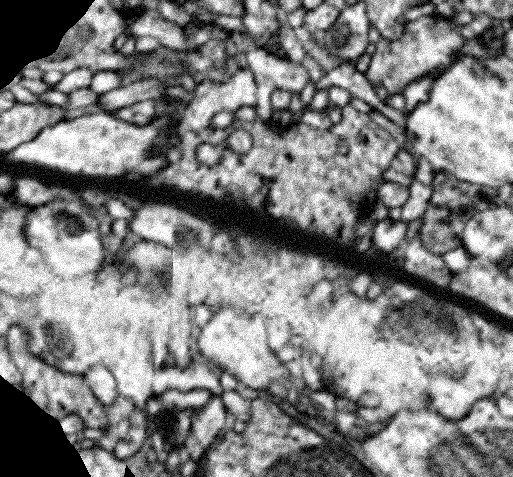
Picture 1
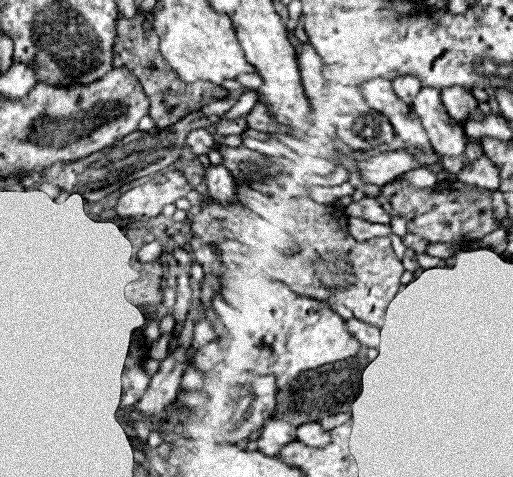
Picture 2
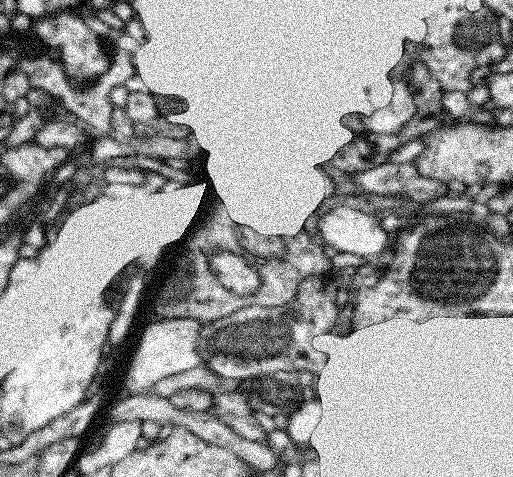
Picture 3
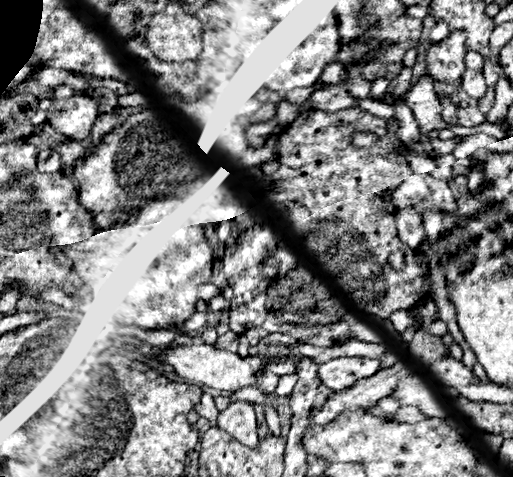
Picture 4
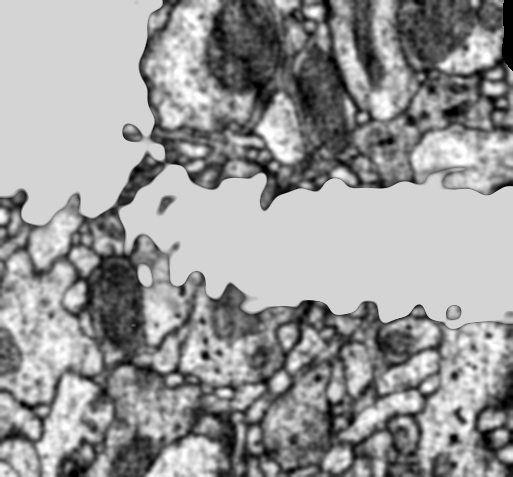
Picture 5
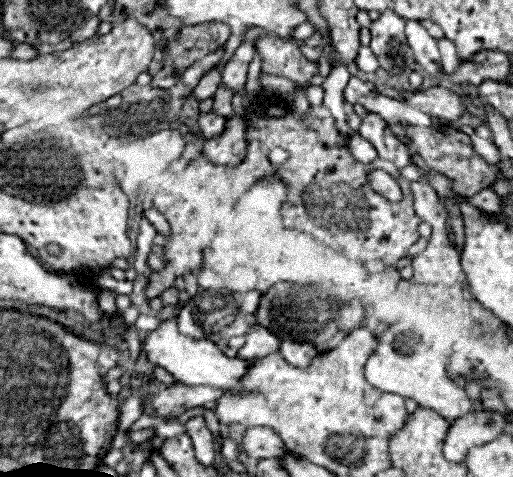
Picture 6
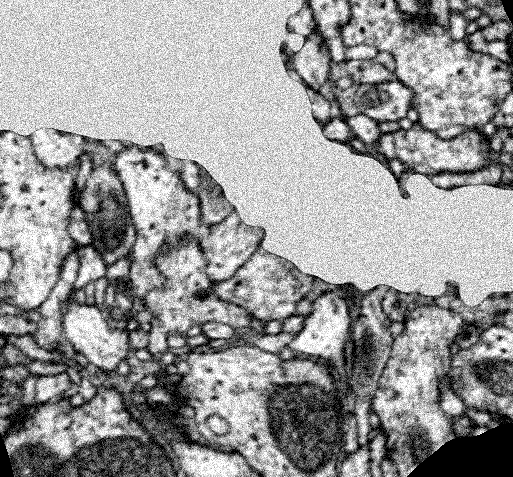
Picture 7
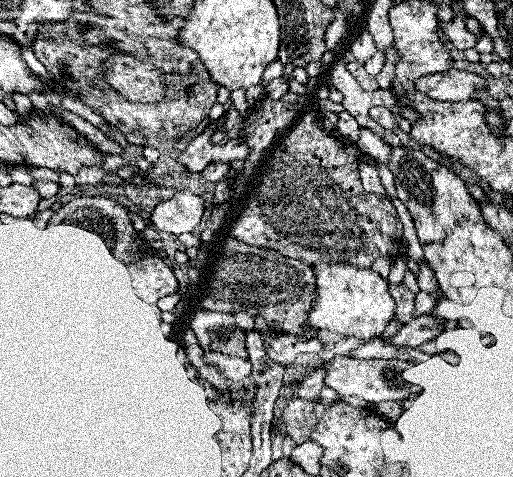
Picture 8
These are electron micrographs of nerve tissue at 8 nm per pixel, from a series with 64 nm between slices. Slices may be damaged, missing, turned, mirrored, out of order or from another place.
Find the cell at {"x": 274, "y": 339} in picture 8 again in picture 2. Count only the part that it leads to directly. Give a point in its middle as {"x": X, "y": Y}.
{"x": 310, "y": 432}

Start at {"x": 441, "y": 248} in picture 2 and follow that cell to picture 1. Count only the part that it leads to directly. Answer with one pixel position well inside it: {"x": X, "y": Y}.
{"x": 143, "y": 113}

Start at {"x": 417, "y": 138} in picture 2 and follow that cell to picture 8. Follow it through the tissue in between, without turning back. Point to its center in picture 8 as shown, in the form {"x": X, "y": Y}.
{"x": 362, "y": 46}

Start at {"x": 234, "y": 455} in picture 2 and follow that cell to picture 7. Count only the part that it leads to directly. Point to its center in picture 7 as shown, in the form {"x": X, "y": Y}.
{"x": 89, "y": 332}

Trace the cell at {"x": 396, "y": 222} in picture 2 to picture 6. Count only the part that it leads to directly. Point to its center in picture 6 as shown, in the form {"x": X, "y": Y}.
{"x": 506, "y": 272}

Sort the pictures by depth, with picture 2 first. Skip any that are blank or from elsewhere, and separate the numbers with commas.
2, 5, 6, 7, 1, 3, 4, 8

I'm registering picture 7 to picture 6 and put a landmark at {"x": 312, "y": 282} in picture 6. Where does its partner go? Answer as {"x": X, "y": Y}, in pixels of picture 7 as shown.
{"x": 129, "y": 204}

